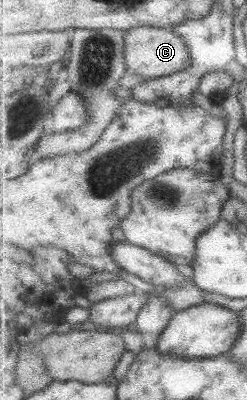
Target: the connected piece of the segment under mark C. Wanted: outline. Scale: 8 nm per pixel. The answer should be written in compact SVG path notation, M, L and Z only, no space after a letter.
M143 26L127 30L127 67L146 80L173 75L193 65L193 57L188 42L175 29Z

